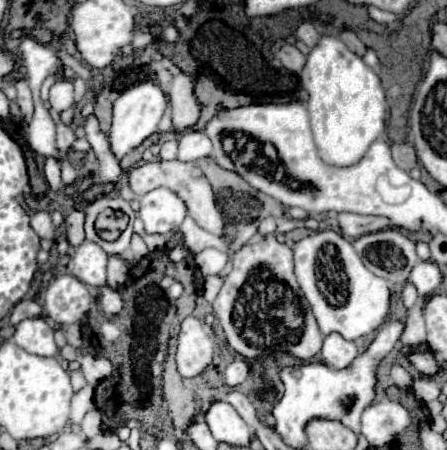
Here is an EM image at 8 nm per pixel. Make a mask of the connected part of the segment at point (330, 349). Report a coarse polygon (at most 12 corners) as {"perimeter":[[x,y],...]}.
{"perimeter":[[330,333],[320,351],[324,363],[344,369],[358,355],[352,341]]}

